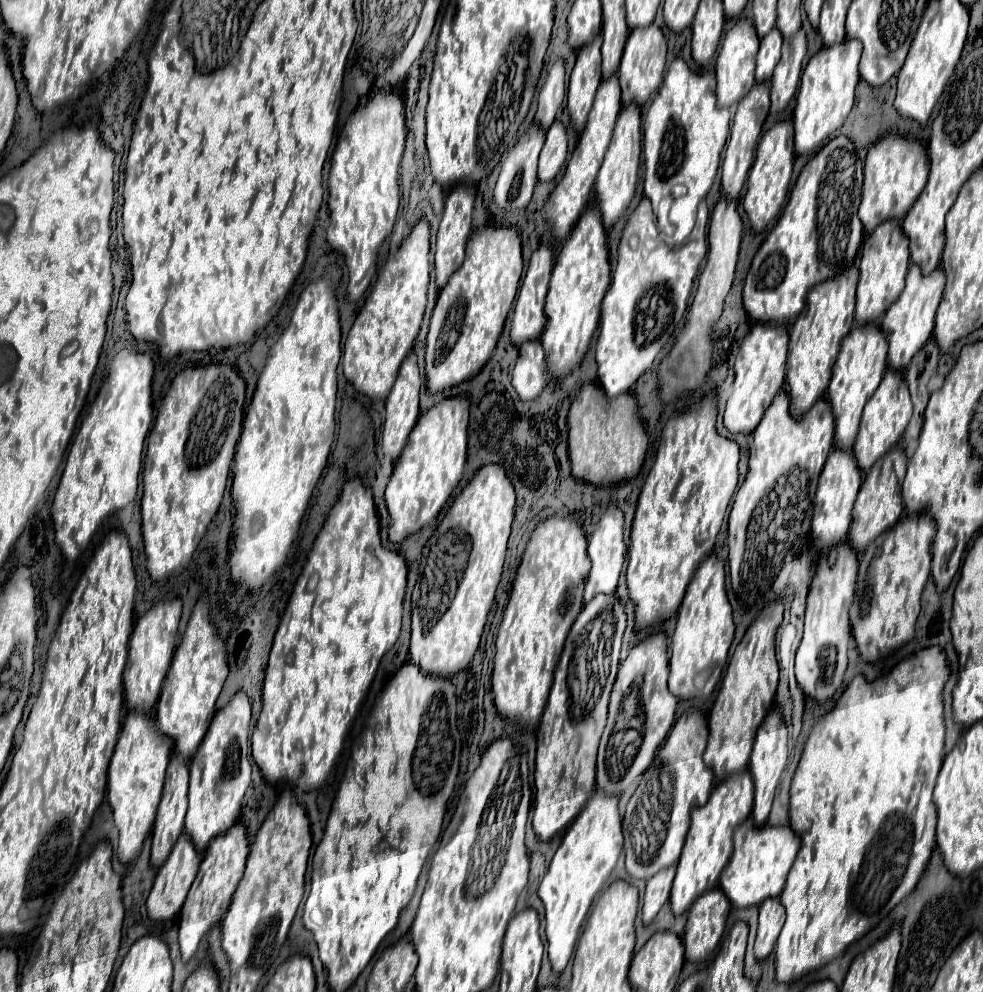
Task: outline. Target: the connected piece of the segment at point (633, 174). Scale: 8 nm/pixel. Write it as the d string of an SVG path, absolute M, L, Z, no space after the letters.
M630 103L630 105L622 107L622 111L618 113L614 135L612 135L612 141L608 145L608 151L604 155L604 161L598 171L598 179L596 179L596 199L598 199L598 207L600 207L606 229L610 229L616 223L616 219L626 211L626 207L630 205L630 201L634 197L634 187L636 187L638 167L640 167L640 151L642 151L640 145L642 145L642 141L640 141L640 107L636 103Z

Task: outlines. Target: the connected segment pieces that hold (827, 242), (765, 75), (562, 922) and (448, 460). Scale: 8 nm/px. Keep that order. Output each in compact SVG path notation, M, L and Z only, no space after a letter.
M838 135L804 165L778 223L752 259L742 293L744 309L752 321L792 323L804 309L806 293L816 283L852 265L864 231L856 215L860 191L862 161L852 141Z
M776 27L760 41L760 51L756 55L756 81L768 81L772 77L772 71L780 59L780 45L782 35Z
M596 791L574 823L568 827L562 845L558 847L548 867L546 877L540 883L538 895L546 907L546 939L552 971L560 975L574 951L582 921L592 905L596 893L606 885L618 855L622 851L622 819L618 815L618 797Z
M448 397L430 407L412 429L386 487L386 505L392 521L390 541L400 543L410 533L432 523L458 485L466 463L468 407L470 403L466 397Z

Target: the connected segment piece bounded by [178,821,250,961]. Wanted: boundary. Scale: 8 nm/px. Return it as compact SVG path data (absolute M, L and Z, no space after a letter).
M236 821L232 825L232 829L228 829L224 835L214 837L210 841L210 845L208 845L208 849L204 853L204 859L200 863L196 881L192 883L190 893L188 893L188 897L184 901L184 907L180 911L180 935L178 935L178 941L180 941L180 953L182 953L184 961L188 961L196 953L202 935L216 921L220 921L226 915L232 893L234 893L238 881L244 875L244 863L246 863L249 851L250 841L246 837L246 825L242 821Z

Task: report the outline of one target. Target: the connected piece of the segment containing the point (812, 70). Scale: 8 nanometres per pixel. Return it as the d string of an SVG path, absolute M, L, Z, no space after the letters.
M846 39L838 45L824 47L816 53L800 77L800 89L794 107L794 149L798 155L816 151L836 129L842 127L854 105L854 89L858 83L858 61L862 45L856 39Z

